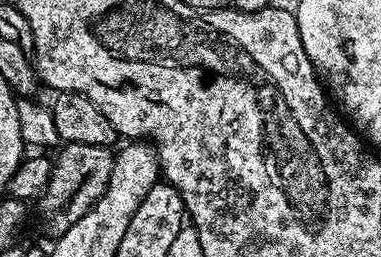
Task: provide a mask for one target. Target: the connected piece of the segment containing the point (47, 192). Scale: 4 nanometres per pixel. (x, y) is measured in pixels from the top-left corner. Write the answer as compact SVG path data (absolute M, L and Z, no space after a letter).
M69 142L59 152L59 155L54 155L51 164L49 184L37 199L43 230L51 234L50 236L61 235L69 228L73 228L73 224L77 224L77 220L81 220L81 216L85 216L85 212L89 212L93 204L97 204L97 200L101 200L109 184L115 159L115 154L108 147L97 144Z

